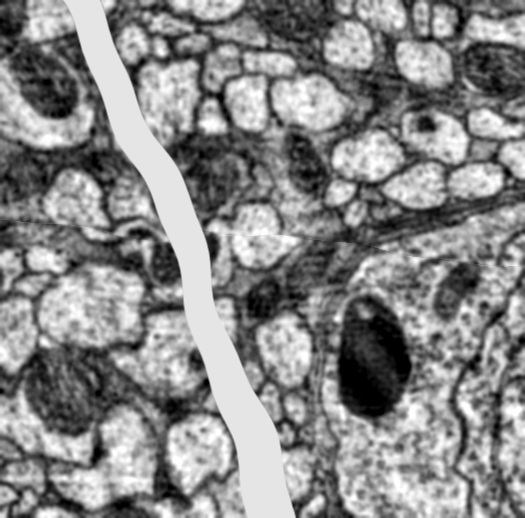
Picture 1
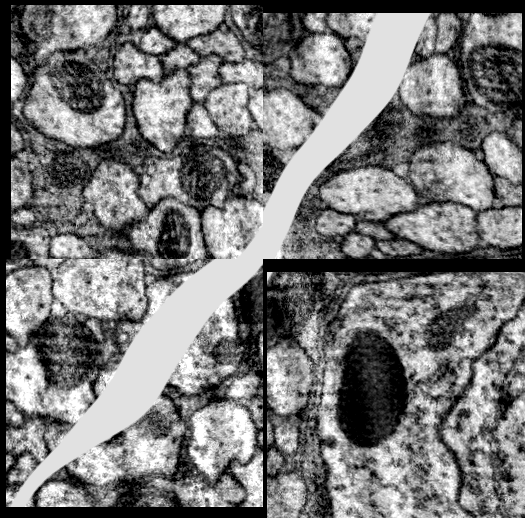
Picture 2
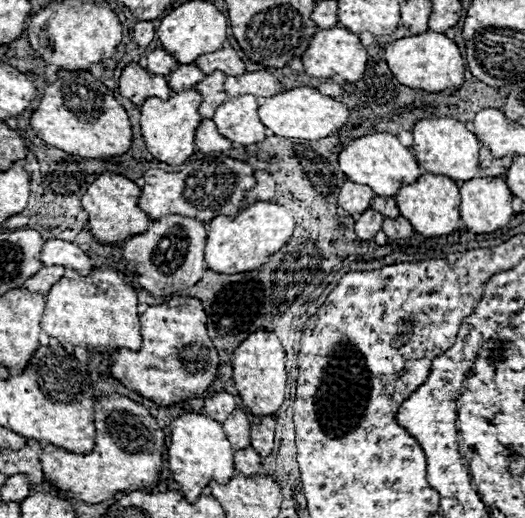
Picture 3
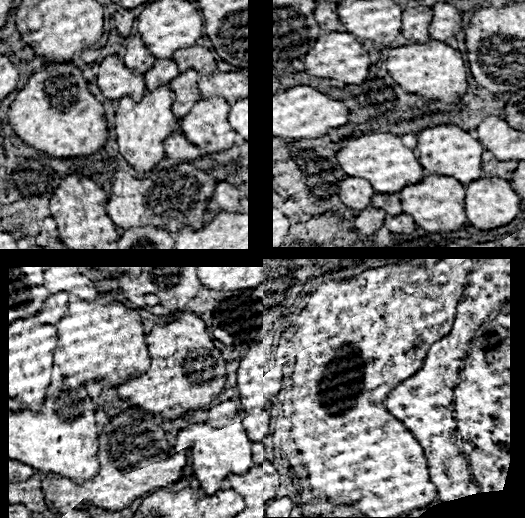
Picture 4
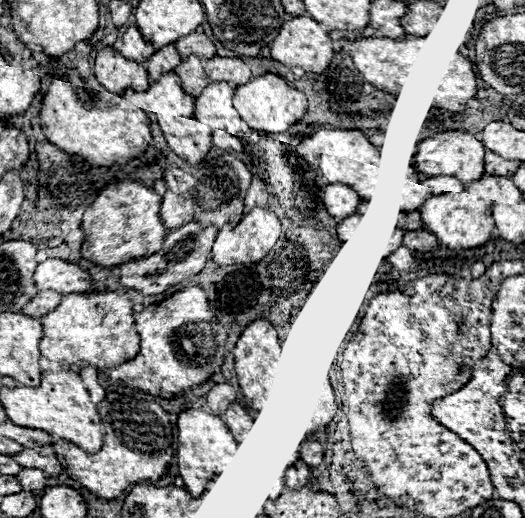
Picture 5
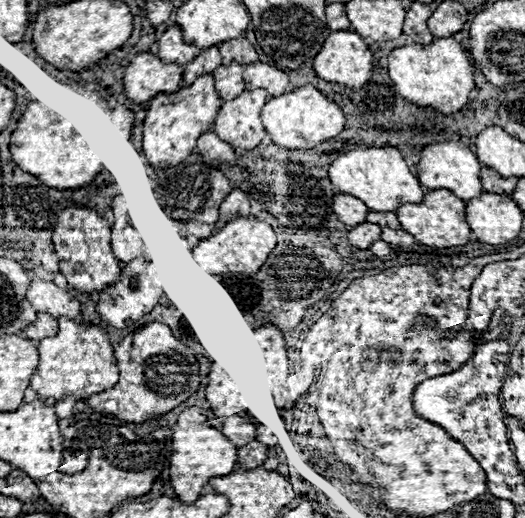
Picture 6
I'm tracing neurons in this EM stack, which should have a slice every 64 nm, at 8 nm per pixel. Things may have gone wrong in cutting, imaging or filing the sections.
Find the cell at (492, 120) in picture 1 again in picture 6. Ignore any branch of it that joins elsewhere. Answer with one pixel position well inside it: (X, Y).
(509, 157)

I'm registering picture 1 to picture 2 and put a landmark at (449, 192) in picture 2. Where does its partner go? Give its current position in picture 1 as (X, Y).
(431, 154)

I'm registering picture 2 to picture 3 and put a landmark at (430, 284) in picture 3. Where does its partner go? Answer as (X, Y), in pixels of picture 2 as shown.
(463, 291)

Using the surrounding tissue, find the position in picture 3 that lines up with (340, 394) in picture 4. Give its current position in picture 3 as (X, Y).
(343, 409)

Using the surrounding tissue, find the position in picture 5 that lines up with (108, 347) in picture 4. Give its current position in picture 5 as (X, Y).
(94, 328)

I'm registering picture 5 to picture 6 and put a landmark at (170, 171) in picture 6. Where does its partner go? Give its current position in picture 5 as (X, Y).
(201, 169)

